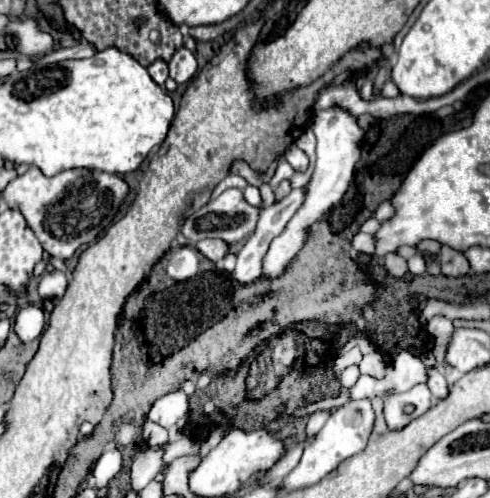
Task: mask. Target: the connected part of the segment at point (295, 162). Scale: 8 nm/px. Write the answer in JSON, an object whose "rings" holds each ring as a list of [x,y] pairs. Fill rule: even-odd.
{"rings":[[[291,145],[287,151],[285,151],[285,159],[293,165],[293,169],[297,171],[305,171],[309,161],[307,161],[307,155],[297,147],[297,145]]]}

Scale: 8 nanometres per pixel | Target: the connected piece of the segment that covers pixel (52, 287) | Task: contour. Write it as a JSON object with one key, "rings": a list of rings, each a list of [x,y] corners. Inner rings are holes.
{"rings":[[[51,271],[51,273],[43,273],[41,275],[43,281],[43,293],[45,295],[63,295],[67,289],[67,275],[63,271]]]}

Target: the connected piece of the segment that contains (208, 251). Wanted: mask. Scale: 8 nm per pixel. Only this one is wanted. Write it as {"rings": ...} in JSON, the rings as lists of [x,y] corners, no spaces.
{"rings":[[[203,239],[197,243],[197,249],[211,261],[221,261],[229,253],[229,245],[219,239]]]}

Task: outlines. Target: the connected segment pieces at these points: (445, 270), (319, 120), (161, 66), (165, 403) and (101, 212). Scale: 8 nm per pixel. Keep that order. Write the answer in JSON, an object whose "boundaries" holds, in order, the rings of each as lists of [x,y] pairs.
{"boundaries":[[[[449,245],[441,247],[439,253],[439,261],[441,261],[441,273],[447,277],[457,277],[457,275],[467,275],[469,273],[469,261],[455,249],[451,249]]],[[[339,107],[327,109],[327,111],[315,111],[311,129],[317,137],[317,161],[315,161],[311,179],[305,185],[307,193],[305,193],[303,205],[289,219],[283,233],[271,241],[269,251],[263,257],[261,279],[267,279],[267,281],[273,281],[285,273],[285,269],[289,267],[293,257],[303,249],[311,225],[321,221],[327,215],[327,211],[343,199],[343,195],[349,189],[349,183],[353,179],[355,163],[359,161],[359,141],[365,135],[365,131],[357,125],[357,117],[349,115],[347,111],[343,111]]],[[[155,61],[153,65],[149,65],[149,67],[147,67],[147,71],[151,73],[151,79],[153,79],[157,85],[161,85],[161,87],[163,87],[165,79],[169,77],[169,71],[167,71],[167,63],[163,63],[163,61]]],[[[175,391],[175,393],[169,393],[169,395],[165,395],[165,397],[161,397],[161,399],[155,401],[155,405],[149,411],[149,421],[159,423],[161,427],[169,429],[187,411],[189,411],[189,401],[187,401],[185,391]]],[[[29,167],[25,175],[19,175],[5,187],[3,199],[11,209],[23,213],[49,255],[69,259],[77,247],[95,241],[97,235],[115,221],[119,205],[127,193],[127,183],[111,173],[69,169],[55,177],[45,177],[37,167]]]]}

